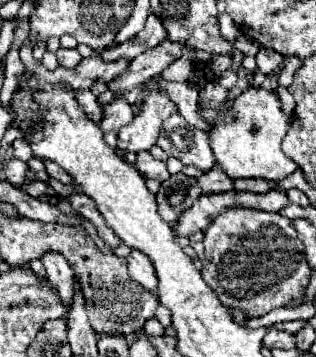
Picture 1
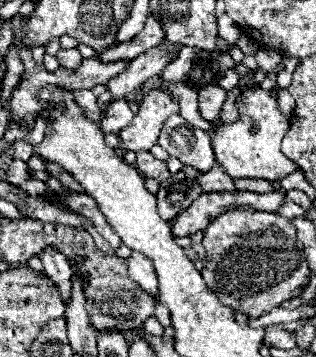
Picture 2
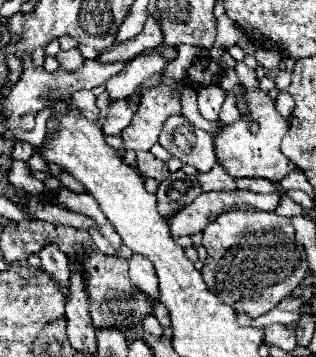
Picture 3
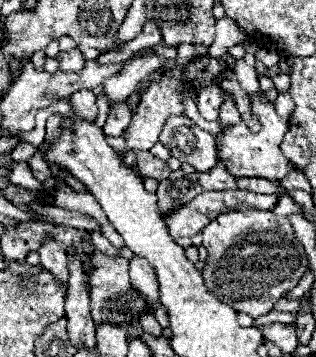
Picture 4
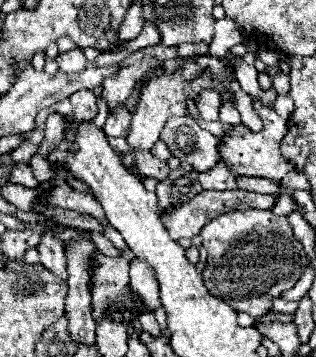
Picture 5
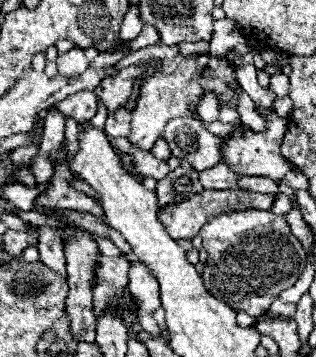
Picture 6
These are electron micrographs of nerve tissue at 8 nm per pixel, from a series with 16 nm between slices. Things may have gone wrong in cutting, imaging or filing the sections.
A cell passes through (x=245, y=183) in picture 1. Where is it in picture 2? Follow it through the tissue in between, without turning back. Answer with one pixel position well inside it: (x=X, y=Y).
(x=255, y=185)

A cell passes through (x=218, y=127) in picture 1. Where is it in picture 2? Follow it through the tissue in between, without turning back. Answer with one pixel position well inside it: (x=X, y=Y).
(x=244, y=155)

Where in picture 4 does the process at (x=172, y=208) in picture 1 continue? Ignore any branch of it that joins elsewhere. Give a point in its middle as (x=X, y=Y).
(x=180, y=189)

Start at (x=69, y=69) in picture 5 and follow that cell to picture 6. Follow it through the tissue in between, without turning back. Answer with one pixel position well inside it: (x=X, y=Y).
(x=74, y=62)

